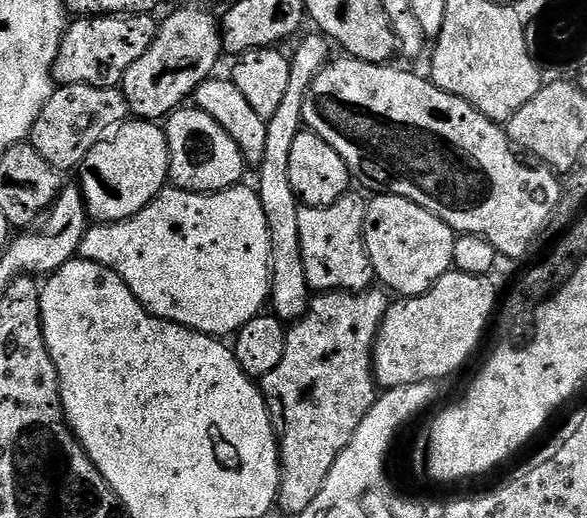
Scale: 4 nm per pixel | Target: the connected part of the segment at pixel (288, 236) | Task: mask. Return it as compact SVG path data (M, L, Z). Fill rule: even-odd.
M313 31L310 37L304 37L296 42L297 50L291 53L291 79L287 82L287 92L283 94L275 115L267 119L267 151L265 160L256 170L257 185L255 184L255 192L269 228L269 301L271 309L273 305L272 312L275 316L286 323L298 321L309 309L311 300L307 271L303 267L303 251L299 243L299 211L302 206L291 187L291 147L303 131L303 103L307 91L315 75L319 75L319 71L331 60L331 42L328 37L317 31Z

